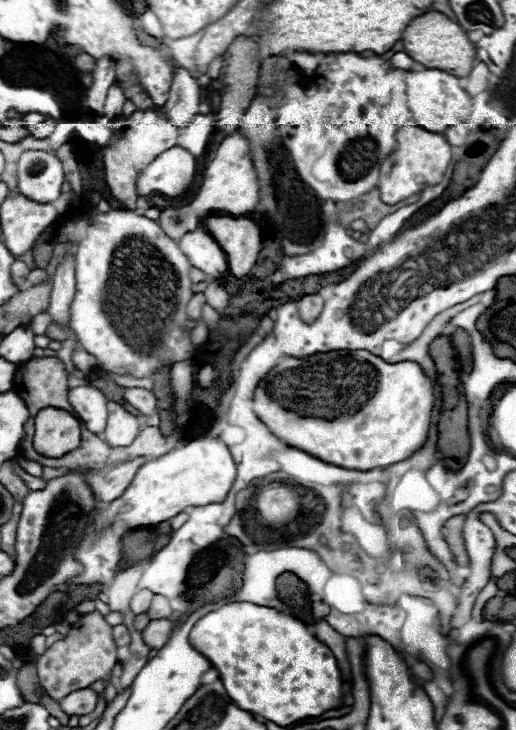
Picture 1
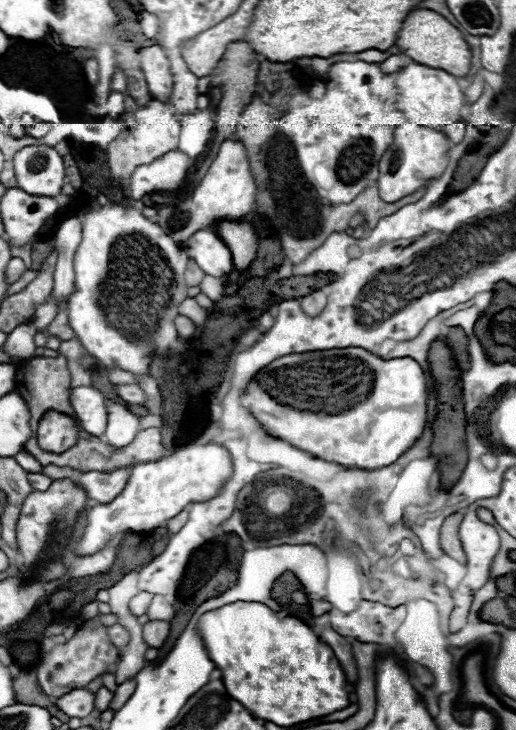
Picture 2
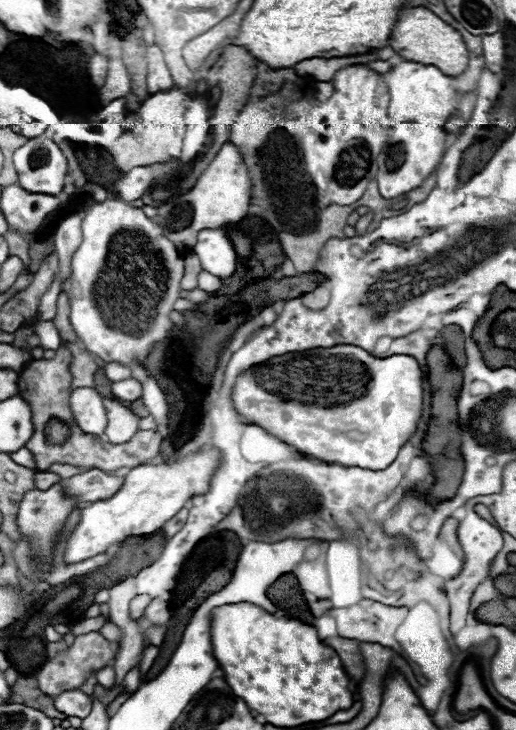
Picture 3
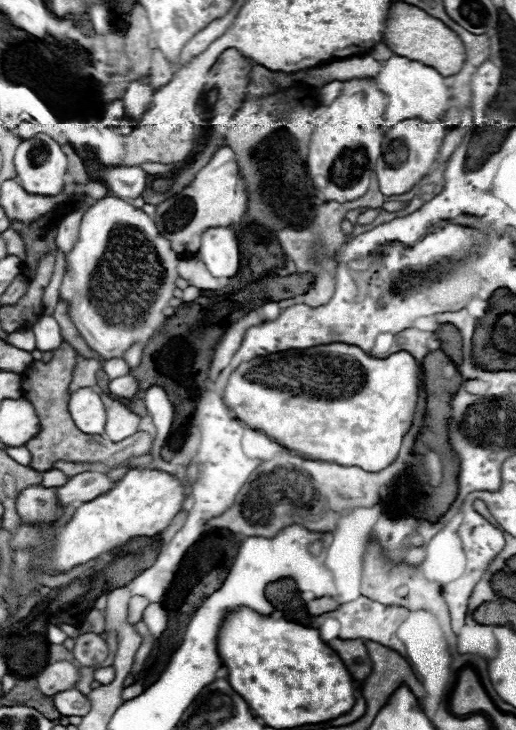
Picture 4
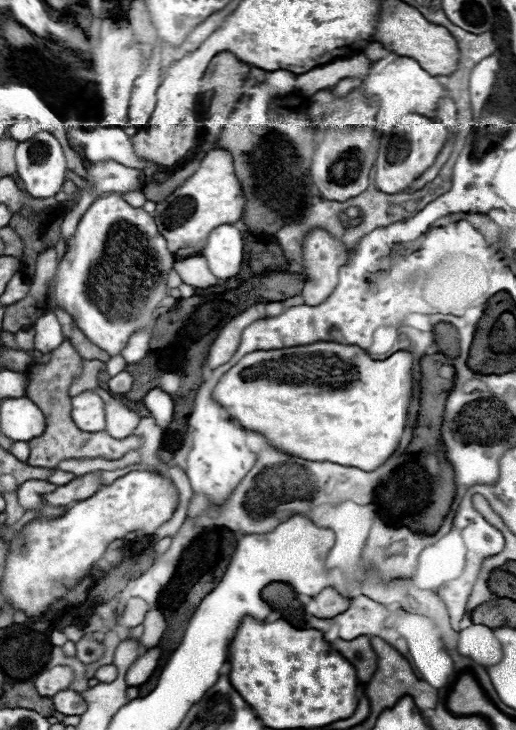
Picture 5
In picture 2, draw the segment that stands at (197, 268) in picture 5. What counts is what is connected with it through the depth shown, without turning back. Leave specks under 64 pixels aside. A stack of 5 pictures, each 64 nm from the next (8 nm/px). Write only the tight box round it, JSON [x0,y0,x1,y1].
[200,274,224,302]

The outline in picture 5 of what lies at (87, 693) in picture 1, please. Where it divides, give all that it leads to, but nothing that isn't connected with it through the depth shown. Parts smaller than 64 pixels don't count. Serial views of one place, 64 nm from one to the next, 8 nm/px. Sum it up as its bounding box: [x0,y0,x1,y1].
[52,690,86,714]

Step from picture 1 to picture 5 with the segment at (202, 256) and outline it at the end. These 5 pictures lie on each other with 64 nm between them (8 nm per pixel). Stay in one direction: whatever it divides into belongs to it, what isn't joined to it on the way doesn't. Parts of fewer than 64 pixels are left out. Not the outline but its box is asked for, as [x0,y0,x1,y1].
[202,224,242,280]

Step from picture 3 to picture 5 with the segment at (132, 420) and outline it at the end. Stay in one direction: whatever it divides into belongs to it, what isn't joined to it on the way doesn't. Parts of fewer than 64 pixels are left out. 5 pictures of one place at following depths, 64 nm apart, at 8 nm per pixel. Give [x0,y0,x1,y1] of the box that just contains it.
[96,388,140,438]

